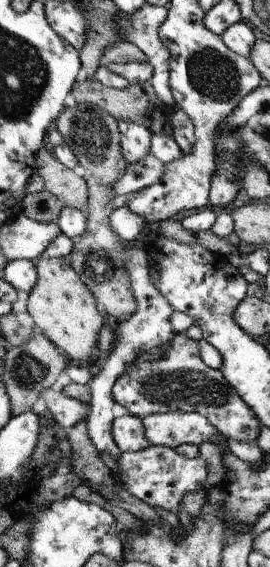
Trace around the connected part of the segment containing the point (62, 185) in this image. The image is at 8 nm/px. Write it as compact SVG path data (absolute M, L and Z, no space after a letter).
M47 144L35 154L36 173L43 179L43 189L53 194L64 206L77 208L85 214L87 185L79 171L71 171L60 164Z

